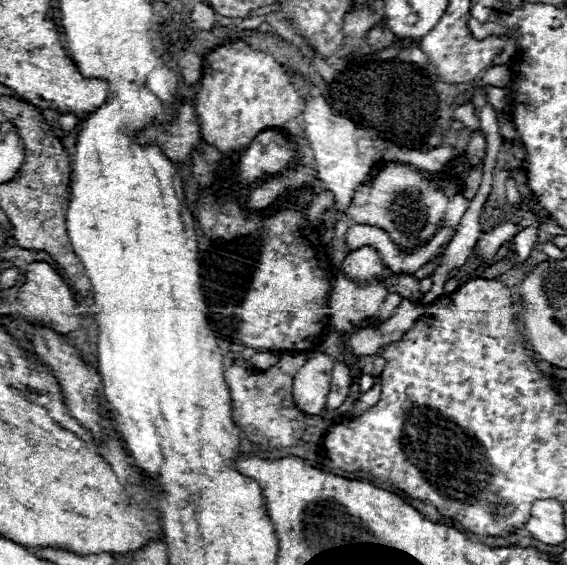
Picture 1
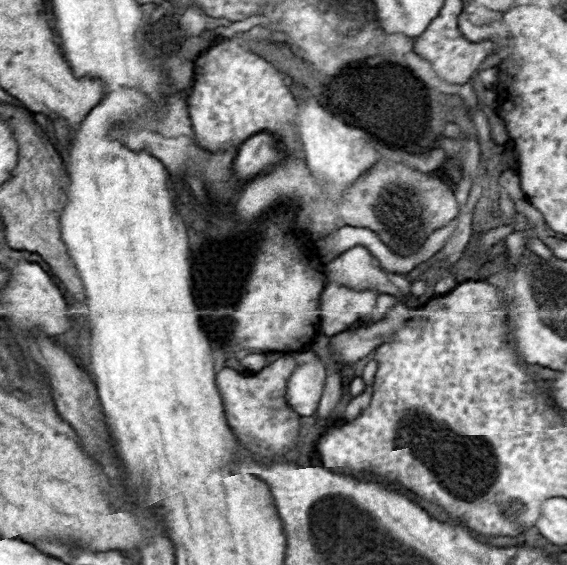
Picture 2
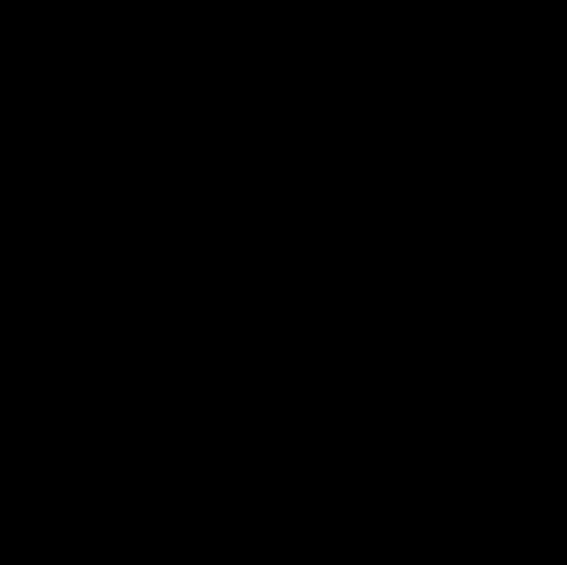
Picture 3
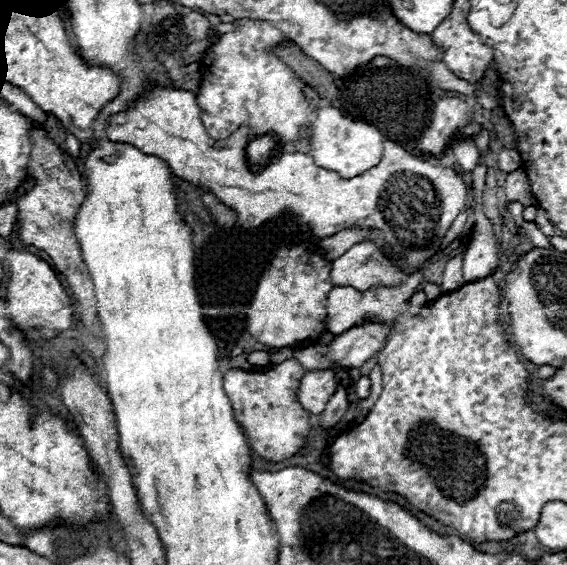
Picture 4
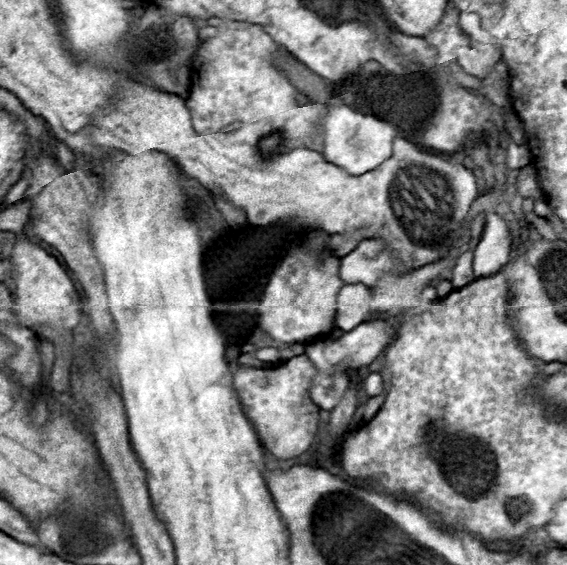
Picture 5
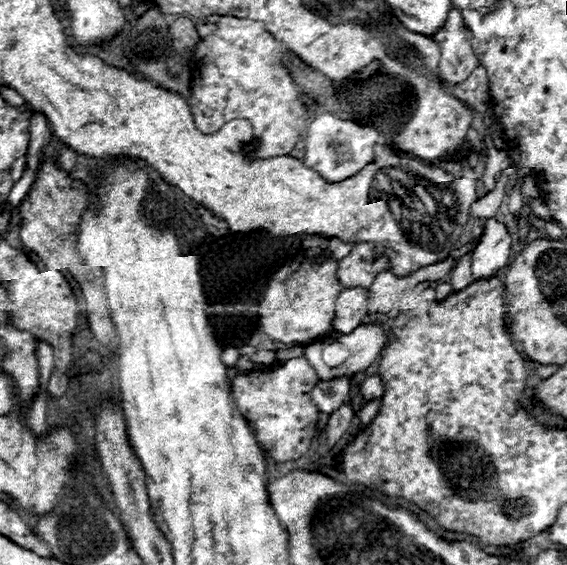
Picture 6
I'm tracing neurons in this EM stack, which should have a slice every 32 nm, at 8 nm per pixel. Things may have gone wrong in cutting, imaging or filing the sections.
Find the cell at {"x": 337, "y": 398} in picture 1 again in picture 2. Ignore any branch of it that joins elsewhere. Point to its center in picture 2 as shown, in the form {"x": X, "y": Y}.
{"x": 331, "y": 397}

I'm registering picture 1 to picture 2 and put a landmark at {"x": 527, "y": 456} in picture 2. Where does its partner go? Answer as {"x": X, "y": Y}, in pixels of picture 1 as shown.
{"x": 519, "y": 458}

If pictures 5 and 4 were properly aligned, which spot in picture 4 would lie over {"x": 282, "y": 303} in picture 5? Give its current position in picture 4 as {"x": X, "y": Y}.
{"x": 272, "y": 307}

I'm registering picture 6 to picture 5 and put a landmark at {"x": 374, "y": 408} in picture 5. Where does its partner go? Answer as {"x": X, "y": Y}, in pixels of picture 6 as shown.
{"x": 373, "y": 410}

